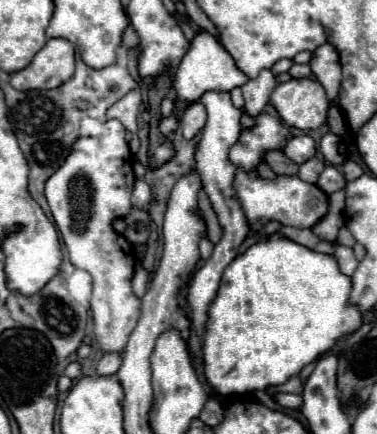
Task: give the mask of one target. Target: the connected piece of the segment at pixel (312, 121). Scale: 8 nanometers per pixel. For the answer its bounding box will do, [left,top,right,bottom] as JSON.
[271,78,329,130]

